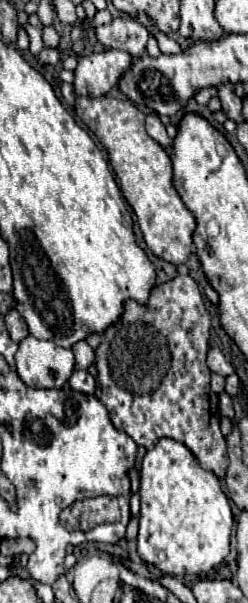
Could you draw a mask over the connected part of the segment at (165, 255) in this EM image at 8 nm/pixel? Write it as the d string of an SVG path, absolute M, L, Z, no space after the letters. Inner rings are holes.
M77 96L75 114L89 126L109 154L109 162L119 180L119 188L137 216L147 248L161 260L175 266L183 264L193 252L195 218L185 208L173 186L173 168L169 154L145 132L145 114L129 100L113 96Z

